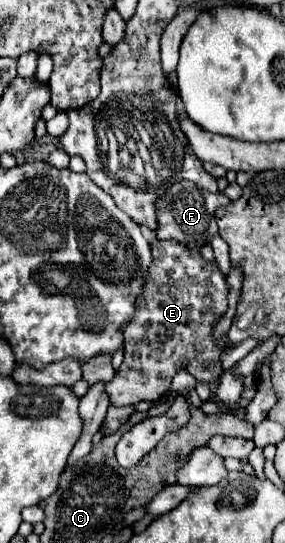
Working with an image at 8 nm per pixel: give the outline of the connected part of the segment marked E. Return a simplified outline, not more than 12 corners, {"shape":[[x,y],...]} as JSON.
{"shape":[[153,241],[105,385],[113,407],[157,401],[177,367],[223,375],[211,327],[227,281],[197,249]]}

